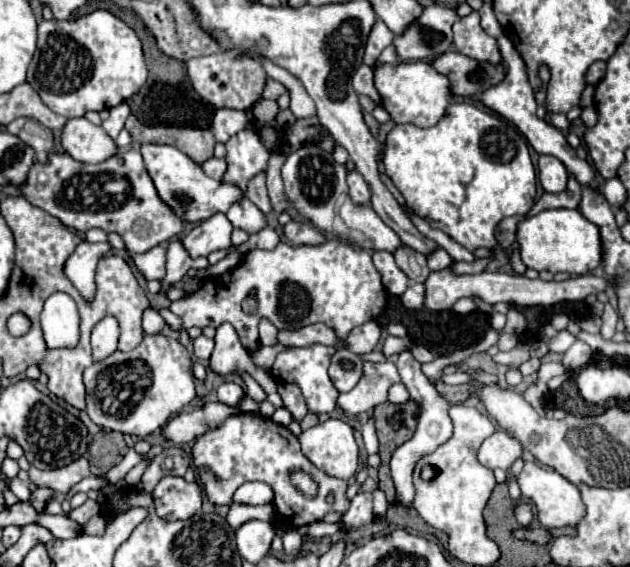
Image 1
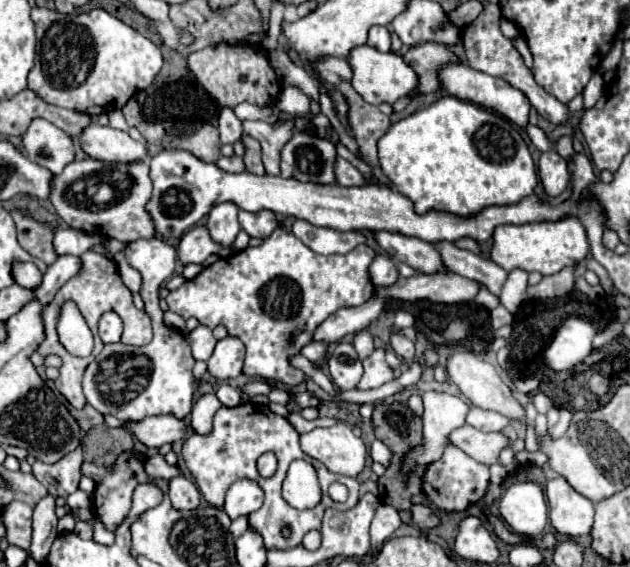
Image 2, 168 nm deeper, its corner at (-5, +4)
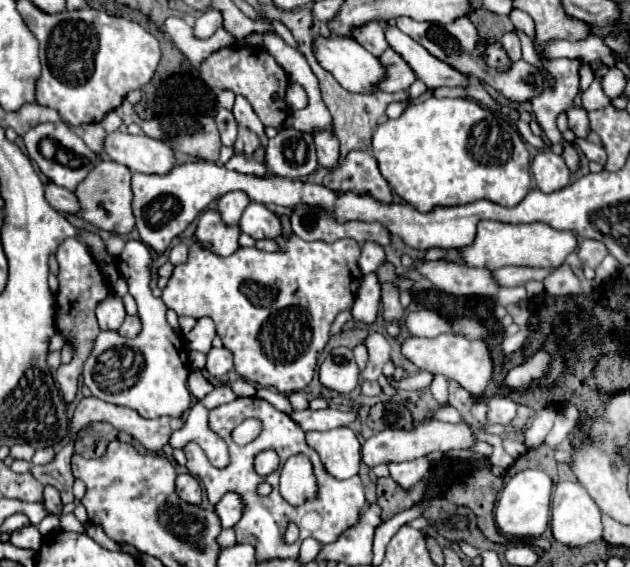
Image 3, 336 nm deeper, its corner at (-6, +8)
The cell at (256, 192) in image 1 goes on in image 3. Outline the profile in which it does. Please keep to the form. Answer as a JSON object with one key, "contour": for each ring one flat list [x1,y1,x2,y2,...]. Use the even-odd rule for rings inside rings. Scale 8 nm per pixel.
{"contour":[[238,128,238,135,234,144,235,152,243,152,246,156,252,156,258,148,260,148,260,142,258,142,256,134,250,132,248,128]]}

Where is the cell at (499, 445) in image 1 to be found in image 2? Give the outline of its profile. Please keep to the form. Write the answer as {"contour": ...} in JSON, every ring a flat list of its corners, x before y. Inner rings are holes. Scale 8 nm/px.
{"contour":[[469,424,453,430,449,434,449,442,457,448,461,448,465,454,475,458,477,462,483,464,495,464,499,452,507,446,507,436,501,432,491,432,485,434]]}

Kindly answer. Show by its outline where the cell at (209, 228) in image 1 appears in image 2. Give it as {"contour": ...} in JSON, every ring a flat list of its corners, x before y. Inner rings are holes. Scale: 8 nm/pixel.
{"contour":[[223,202,217,204,211,212,209,212,209,220,207,220,207,228,211,232,211,238,215,238,215,242,223,244,223,246,231,246,239,228,237,222,237,212,239,208,233,202]]}

